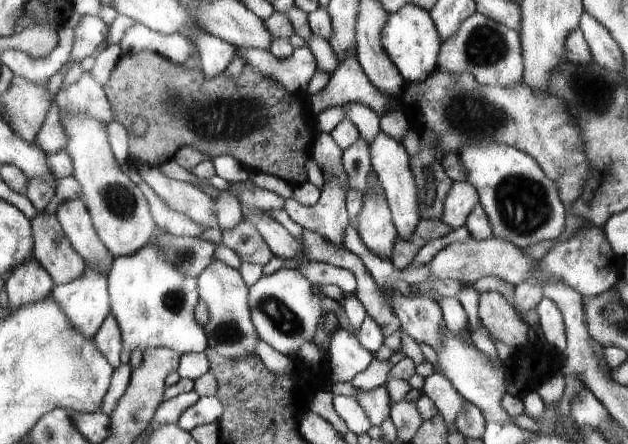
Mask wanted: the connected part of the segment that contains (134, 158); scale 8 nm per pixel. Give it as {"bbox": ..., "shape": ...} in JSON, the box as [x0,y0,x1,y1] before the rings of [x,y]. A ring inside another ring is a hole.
{"bbox":[103,51,315,187],"shape":[[[150,51],[122,54],[103,86],[110,101],[113,121],[122,123],[129,133],[130,165],[165,165],[167,161],[176,160],[177,152],[180,152],[181,148],[191,146],[211,159],[219,154],[232,155],[247,171],[273,175],[293,187],[308,182],[307,143],[311,141],[311,124],[315,124],[315,115],[310,108],[307,92],[290,94],[273,80],[264,78],[255,68],[247,65],[236,83],[225,79],[224,71],[208,80],[196,62],[188,66],[176,64]],[[141,103],[147,109],[145,119],[148,121],[148,130],[143,136],[135,137],[131,134],[130,126],[134,119],[143,115]]]}

